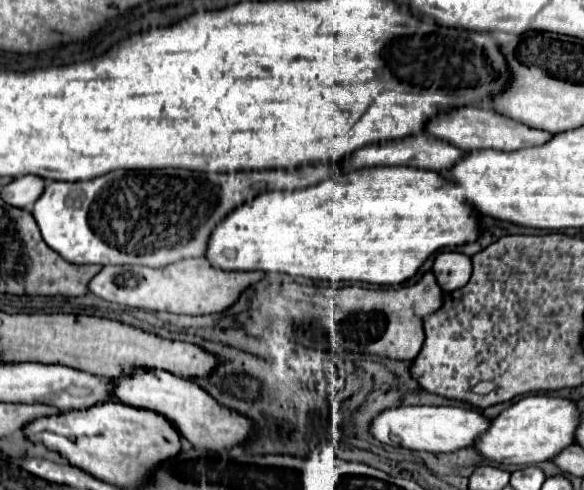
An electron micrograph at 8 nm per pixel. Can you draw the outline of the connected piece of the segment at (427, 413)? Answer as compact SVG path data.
M399 406L381 412L371 422L371 434L391 446L403 446L409 450L425 452L455 452L461 448L471 448L483 432L491 428L491 418L483 416L473 408L455 406Z

